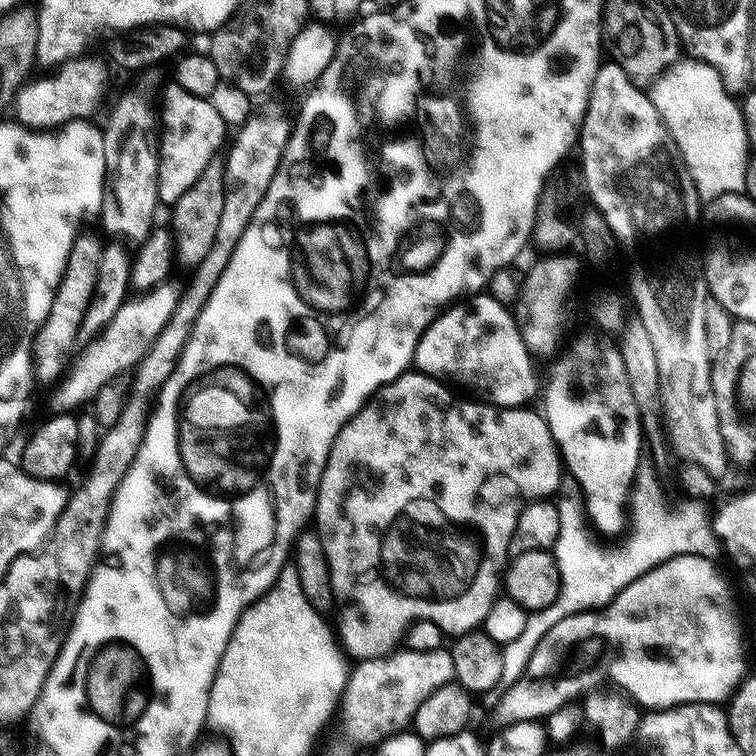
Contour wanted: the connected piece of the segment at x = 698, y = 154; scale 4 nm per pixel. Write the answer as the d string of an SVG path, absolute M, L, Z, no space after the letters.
M695 58L687 59L677 59L652 81L650 95L654 106L670 130L701 198L725 196L727 192L743 193L744 167L748 164L750 149L740 105L708 64Z

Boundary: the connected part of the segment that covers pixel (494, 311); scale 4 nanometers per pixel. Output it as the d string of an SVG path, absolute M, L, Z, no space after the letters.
M476 294L469 300L472 300L469 304L460 302L441 311L432 325L424 331L416 347L415 367L428 376L451 382L453 385L461 384L472 391L469 393L483 398L487 403L495 404L498 408L518 408L527 405L528 399L538 392L536 368L532 365L534 363L532 353L522 342L522 334L516 325L515 315L505 305L499 304L487 294Z

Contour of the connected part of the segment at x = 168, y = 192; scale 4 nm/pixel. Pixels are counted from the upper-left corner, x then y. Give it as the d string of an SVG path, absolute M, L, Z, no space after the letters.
M175 82L169 83L164 92L164 109L159 109L158 120L162 125L158 132L158 194L161 205L171 206L198 182L202 170L217 159L219 152L216 151L225 147L226 125L218 110L214 110L211 99L190 94Z

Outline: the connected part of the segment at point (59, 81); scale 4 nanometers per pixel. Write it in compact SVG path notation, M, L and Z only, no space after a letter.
M85 54L76 56L61 64L51 74L46 74L40 82L25 83L16 94L14 101L15 119L25 127L52 128L70 120L88 120L100 108L104 95L108 92L107 59L99 60L96 56Z

